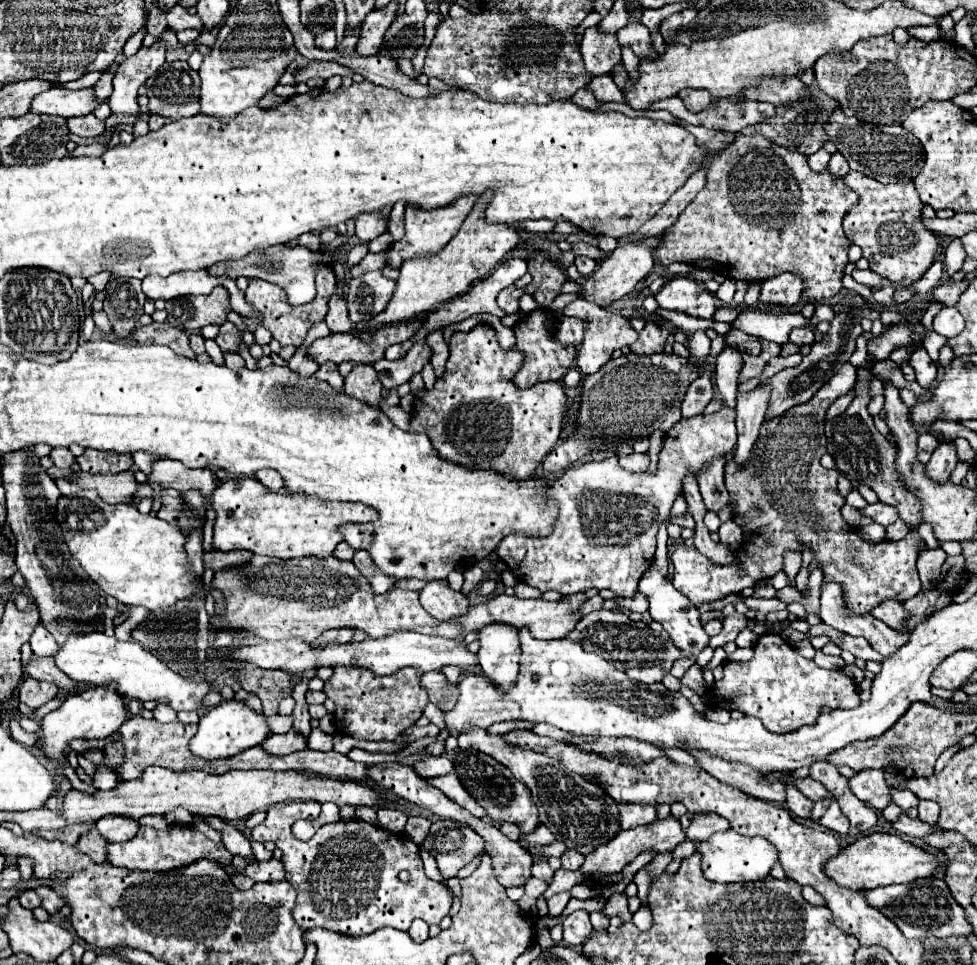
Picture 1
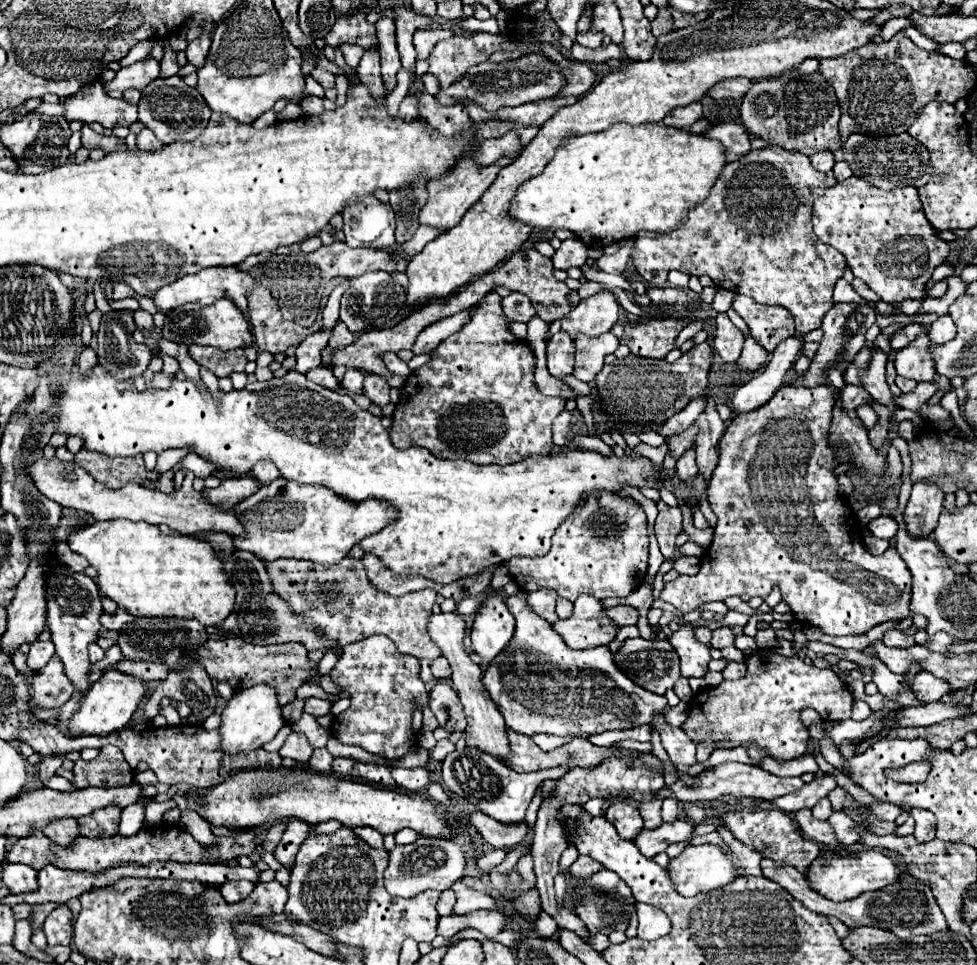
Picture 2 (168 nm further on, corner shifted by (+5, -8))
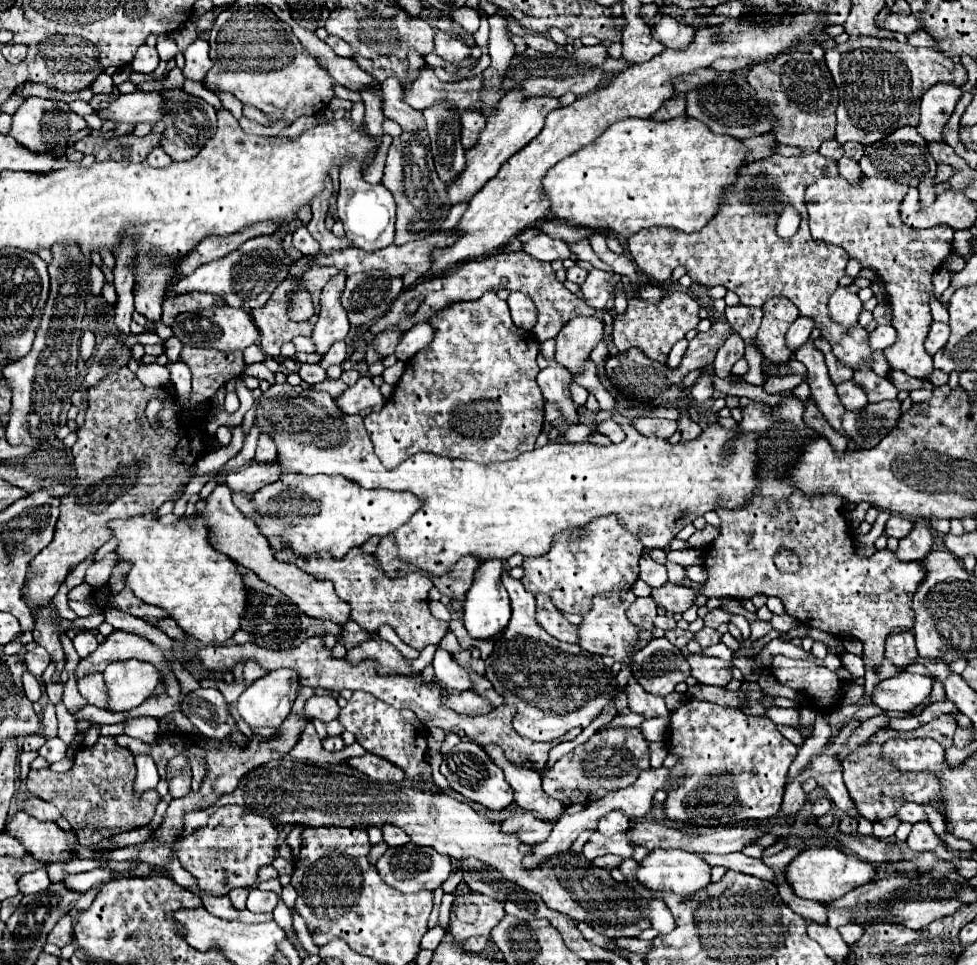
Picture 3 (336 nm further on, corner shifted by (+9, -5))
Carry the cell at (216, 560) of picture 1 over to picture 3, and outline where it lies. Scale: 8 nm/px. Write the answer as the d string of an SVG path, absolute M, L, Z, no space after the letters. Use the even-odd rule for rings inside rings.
M237 565L237 571L243 575L243 583L247 589L247 609L241 619L241 629L247 631L259 647L265 647L265 649L285 649L287 647L287 649L291 649L291 647L301 645L309 637L325 637L329 633L337 641L343 641L347 649L351 649L371 637L355 621L347 621L345 625L339 625L335 621L309 617L309 615L301 613L301 609L297 609L297 605L293 605L293 601L289 601L289 597L285 597L279 589L271 587L269 583L261 581L253 571L247 571L243 565Z

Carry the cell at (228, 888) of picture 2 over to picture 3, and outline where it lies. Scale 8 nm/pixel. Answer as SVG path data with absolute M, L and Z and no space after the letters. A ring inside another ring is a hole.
M245 887L231 889L231 891L229 891L229 899L231 899L233 907L243 909L243 907L245 907L245 901L247 901L247 893L249 893L249 889L245 889Z

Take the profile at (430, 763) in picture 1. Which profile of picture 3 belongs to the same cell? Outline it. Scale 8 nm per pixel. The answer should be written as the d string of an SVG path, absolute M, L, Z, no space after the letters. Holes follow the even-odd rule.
M367 753L365 757L351 757L347 763L351 767L355 767L357 771L369 775L373 781L379 781L379 783L401 783L401 781L405 781L405 773L397 765L385 761L377 755L371 755L371 753Z

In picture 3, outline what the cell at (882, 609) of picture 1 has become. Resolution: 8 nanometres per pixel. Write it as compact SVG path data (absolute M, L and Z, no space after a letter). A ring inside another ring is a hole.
M891 633L885 641L885 655L897 667L911 665L917 657L917 647L915 647L913 633Z

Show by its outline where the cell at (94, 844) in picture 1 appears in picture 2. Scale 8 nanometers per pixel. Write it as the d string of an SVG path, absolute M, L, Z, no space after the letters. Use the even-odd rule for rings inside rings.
M59 818L59 820L49 822L43 834L51 838L53 842L65 846L65 844L71 844L75 838L79 838L79 826L75 818Z

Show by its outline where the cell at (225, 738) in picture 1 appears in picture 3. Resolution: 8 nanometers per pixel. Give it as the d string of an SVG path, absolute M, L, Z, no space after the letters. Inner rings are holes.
M275 669L275 671L269 671L265 677L253 681L237 699L237 713L239 717L251 727L251 729L257 729L257 727L279 727L289 711L291 711L291 705L297 697L297 691L299 691L299 681L297 681L297 675L291 671L291 669Z

